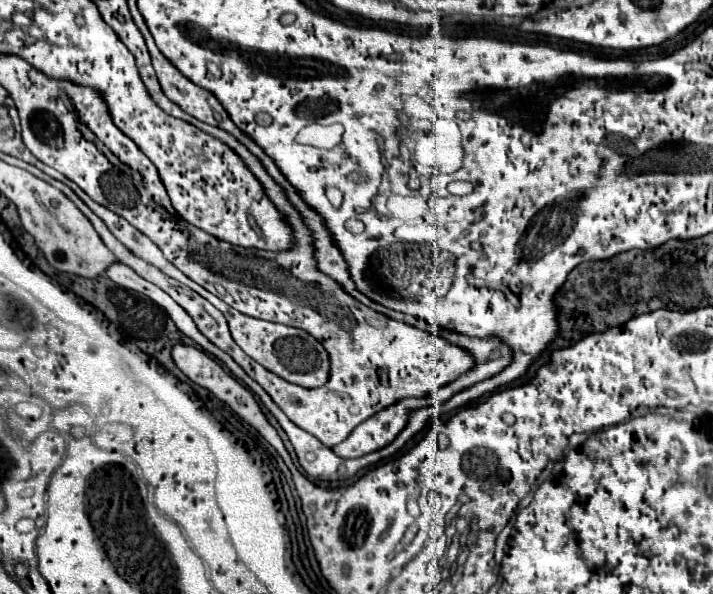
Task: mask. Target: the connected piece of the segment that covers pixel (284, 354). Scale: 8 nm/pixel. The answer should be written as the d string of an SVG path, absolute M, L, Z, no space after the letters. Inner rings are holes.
M192 279L188 283L188 287L194 289L196 293L200 293L204 299L208 299L214 307L218 307L224 313L224 317L228 319L228 325L230 325L230 333L232 333L234 341L238 343L238 347L246 355L250 355L254 361L258 361L262 367L266 367L268 371L286 379L288 383L294 383L294 385L300 385L300 387L306 387L306 389L322 387L322 383L328 381L330 357L328 357L326 349L322 347L322 343L318 339L314 339L310 335L310 343L308 343L308 333L302 331L302 329L280 325L280 323L270 323L270 321L258 321L254 317L248 317L248 315L232 309L224 301L220 301L216 295L206 291L198 283L194 283ZM308 365L310 365L310 369L308 369Z

